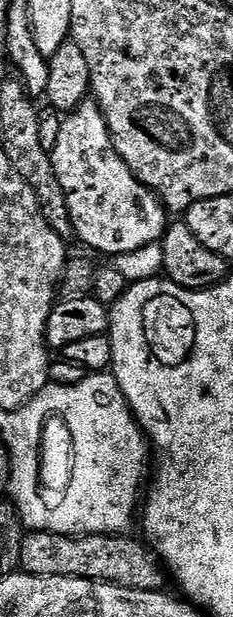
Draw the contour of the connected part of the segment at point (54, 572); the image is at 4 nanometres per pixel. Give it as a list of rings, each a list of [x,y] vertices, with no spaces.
[[[45,528],[31,529],[20,552],[21,569],[36,576],[72,576],[97,582],[114,582],[124,588],[162,590],[167,571],[145,541],[121,534],[53,534]]]

